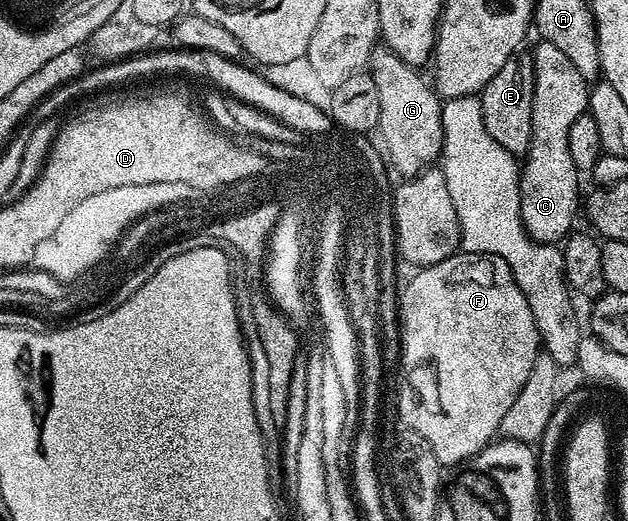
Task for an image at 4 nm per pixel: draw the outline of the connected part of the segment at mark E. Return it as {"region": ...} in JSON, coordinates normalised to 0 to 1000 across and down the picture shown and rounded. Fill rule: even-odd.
{"region":[[[836,100],[822,102],[772,161],[772,169],[761,182],[766,192],[766,215],[772,230],[772,246],[798,284],[804,284],[812,296],[822,299],[838,298],[846,274],[846,240],[849,238],[849,177],[852,175],[852,125],[846,113],[846,104]]]}

